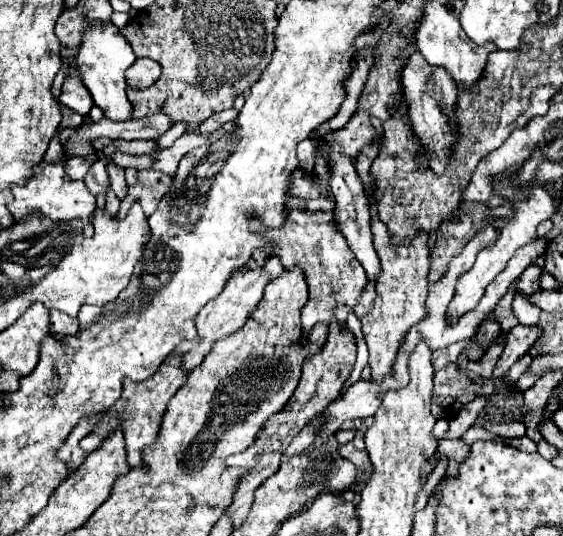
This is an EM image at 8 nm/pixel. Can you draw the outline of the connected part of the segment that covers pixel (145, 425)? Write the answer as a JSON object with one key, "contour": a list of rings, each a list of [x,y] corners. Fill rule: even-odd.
{"contour":[[[181,355],[166,359],[158,371],[142,381],[142,383],[134,383],[130,379],[122,379],[122,397],[118,399],[118,403],[114,403],[102,417],[102,421],[98,423],[98,427],[94,427],[80,443],[80,447],[86,453],[92,453],[96,447],[102,445],[102,441],[116,429],[116,425],[124,427],[124,439],[126,439],[126,449],[128,449],[128,463],[130,467],[144,467],[142,463],[142,449],[146,445],[150,445],[156,437],[158,437],[158,429],[162,423],[162,415],[166,411],[168,401],[176,395],[176,391],[184,385],[186,375],[181,371]]]}

